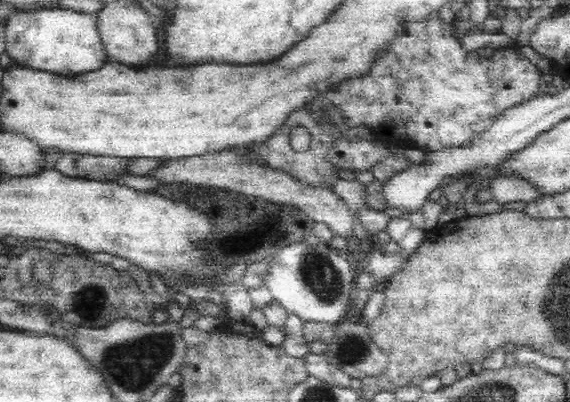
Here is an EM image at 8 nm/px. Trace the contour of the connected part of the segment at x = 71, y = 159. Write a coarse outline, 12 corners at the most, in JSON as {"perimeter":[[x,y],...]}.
{"perimeter":[[63,152],[57,170],[96,181],[133,176],[135,157]]}

